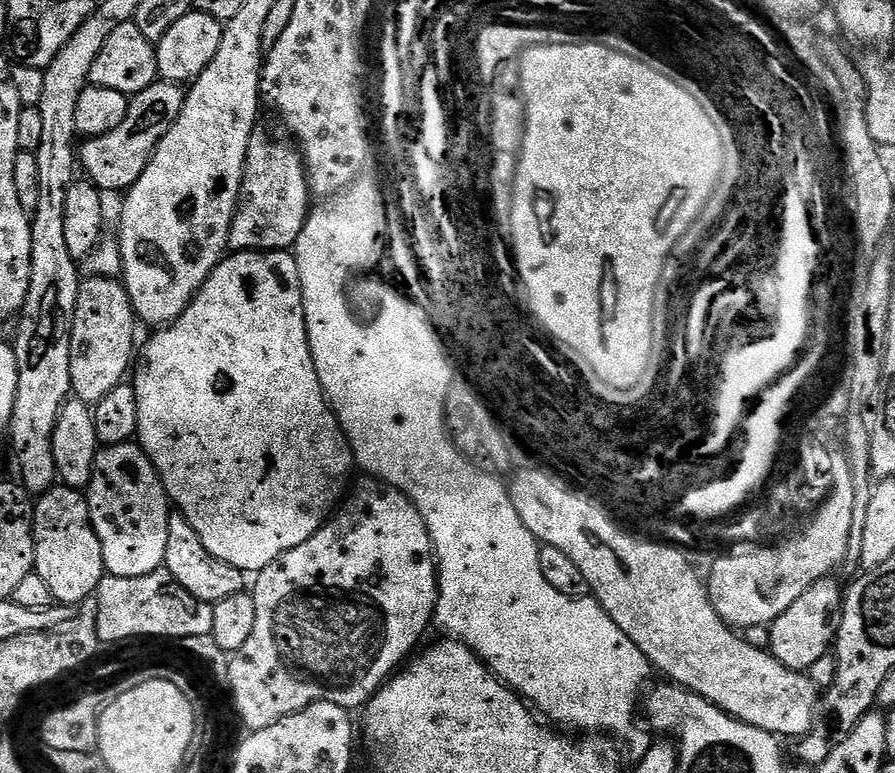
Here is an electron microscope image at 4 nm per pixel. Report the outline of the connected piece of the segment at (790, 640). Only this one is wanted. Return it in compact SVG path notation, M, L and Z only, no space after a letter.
M825 578L814 582L794 606L790 606L777 620L773 620L772 630L772 656L795 672L807 673L809 668L823 656L829 655L836 635L840 629L840 619L844 613L845 589L840 588L836 578Z

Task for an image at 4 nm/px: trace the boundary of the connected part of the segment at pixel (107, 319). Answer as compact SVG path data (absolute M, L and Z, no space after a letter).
M94 275L81 279L70 334L70 382L75 399L81 400L83 404L95 406L102 402L102 398L106 398L106 394L110 394L110 390L114 390L114 386L125 383L134 364L132 347L136 344L136 328L138 329L138 321L136 312L132 309L132 300L119 279Z

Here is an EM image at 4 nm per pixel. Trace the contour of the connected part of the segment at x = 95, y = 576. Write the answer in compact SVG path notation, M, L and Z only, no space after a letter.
M53 486L43 493L32 509L32 533L36 551L34 571L50 586L53 601L69 606L91 601L106 573L102 542L94 534L85 493L67 486Z

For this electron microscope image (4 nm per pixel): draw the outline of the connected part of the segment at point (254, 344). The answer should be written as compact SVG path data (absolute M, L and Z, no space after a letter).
M291 251L282 252L232 252L225 255L220 265L209 274L206 282L196 292L196 297L186 306L177 320L161 327L148 340L144 353L139 353L134 364L130 383L138 394L138 443L155 466L164 491L175 511L190 522L202 546L210 550L216 560L226 562L245 574L258 574L286 550L302 546L335 513L349 483L348 471L354 468L352 448L336 421L318 378L312 351L308 345L306 314L302 298L302 282L298 278L298 262Z

